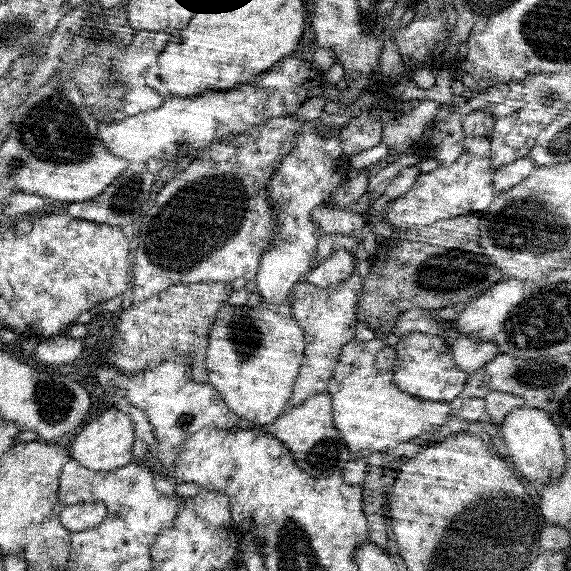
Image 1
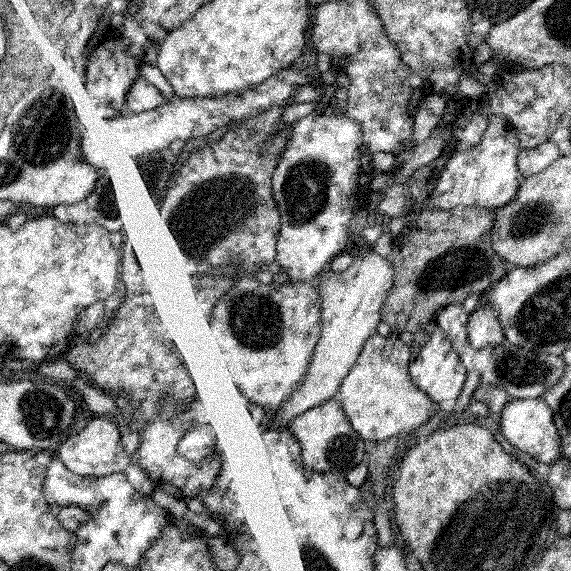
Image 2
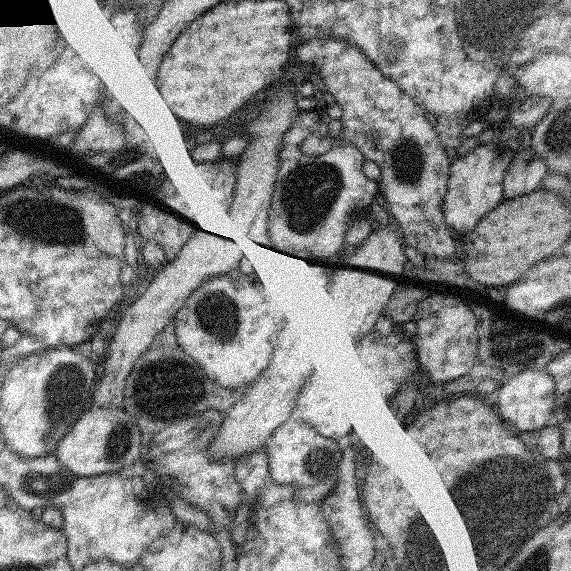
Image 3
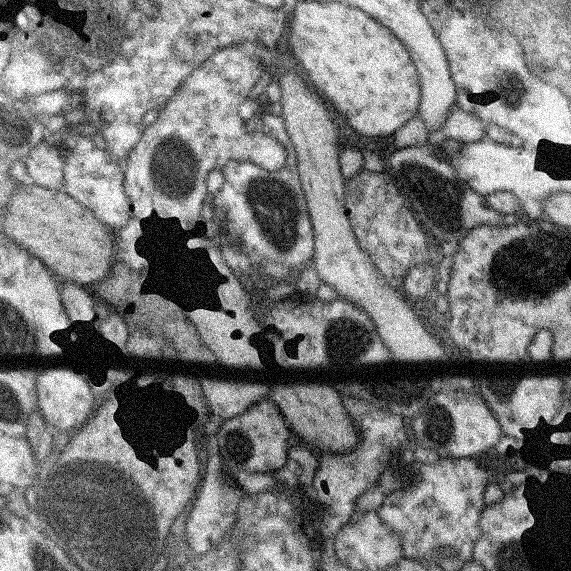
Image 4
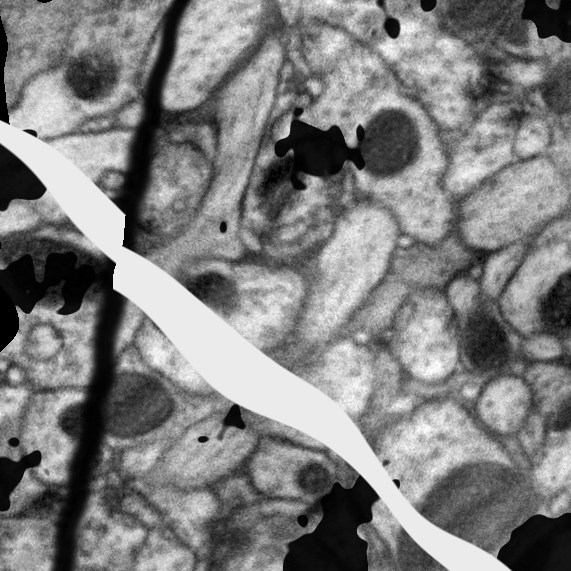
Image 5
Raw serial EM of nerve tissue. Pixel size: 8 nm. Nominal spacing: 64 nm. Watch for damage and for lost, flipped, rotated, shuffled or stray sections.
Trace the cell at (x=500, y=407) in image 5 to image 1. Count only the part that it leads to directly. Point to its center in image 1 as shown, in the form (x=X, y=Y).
(x=532, y=439)

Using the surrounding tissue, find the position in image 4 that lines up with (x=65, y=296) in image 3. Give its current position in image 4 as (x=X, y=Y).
(x=512, y=344)

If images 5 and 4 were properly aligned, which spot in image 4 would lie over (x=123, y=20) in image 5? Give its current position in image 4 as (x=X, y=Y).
(x=471, y=28)

